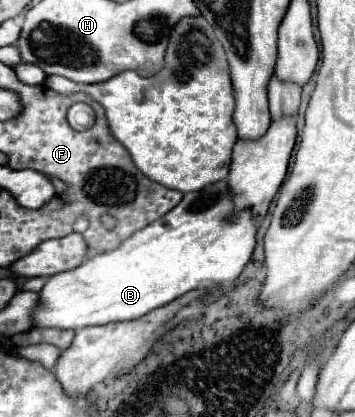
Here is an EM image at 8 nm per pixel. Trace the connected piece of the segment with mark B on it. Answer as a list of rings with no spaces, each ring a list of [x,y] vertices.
[[[224,181],[214,183],[196,193],[186,193],[184,199],[170,213],[130,235],[120,247],[106,253],[98,253],[72,271],[48,277],[44,289],[40,291],[40,309],[34,313],[36,327],[62,327],[78,331],[90,325],[132,321],[176,301],[188,291],[210,285],[232,285],[250,261],[250,255],[256,245],[256,223],[252,219],[252,213],[240,211],[230,223],[226,221],[226,215],[232,215],[232,211],[234,207]]]

